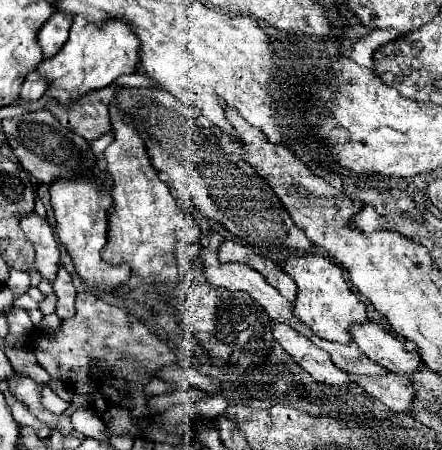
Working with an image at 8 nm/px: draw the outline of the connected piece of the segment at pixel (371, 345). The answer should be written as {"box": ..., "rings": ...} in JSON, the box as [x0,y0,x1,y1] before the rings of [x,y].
{"box":[350,322,424,376],"rings":[[[366,322],[366,326],[354,326],[350,334],[370,360],[388,368],[390,372],[412,376],[424,366],[424,360],[418,352],[404,350],[404,344],[392,332],[374,322]]]}

